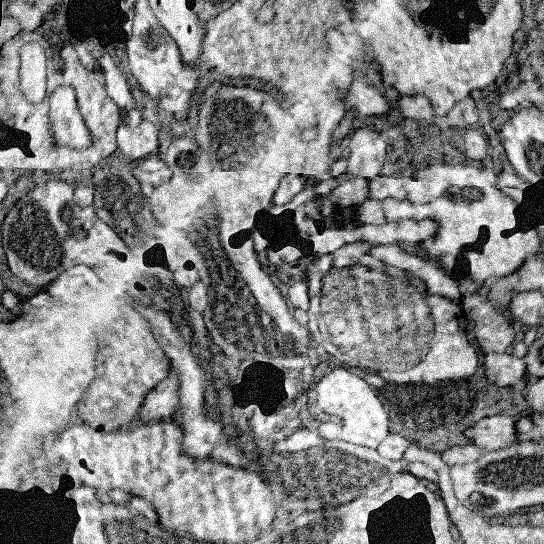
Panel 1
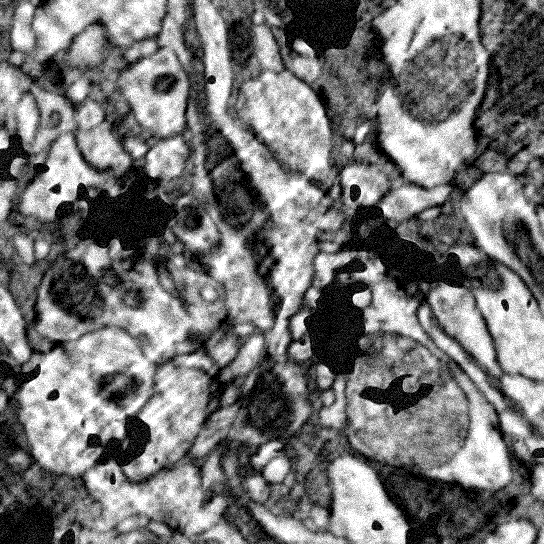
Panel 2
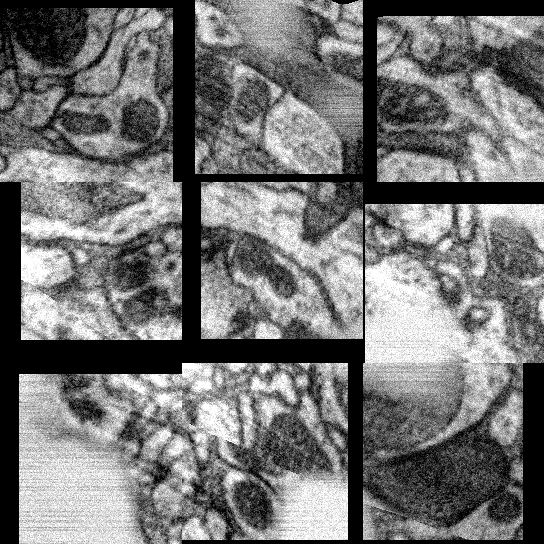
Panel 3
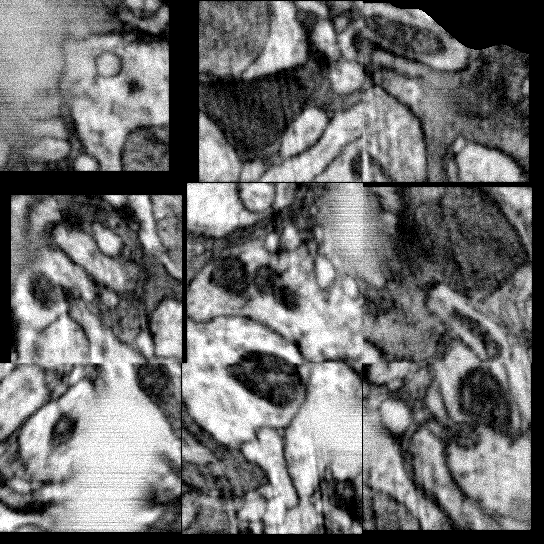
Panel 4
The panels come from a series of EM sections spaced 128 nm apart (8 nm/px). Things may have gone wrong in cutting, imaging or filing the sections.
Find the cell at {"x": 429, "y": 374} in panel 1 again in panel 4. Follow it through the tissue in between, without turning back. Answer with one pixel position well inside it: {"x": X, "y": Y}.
{"x": 156, "y": 86}

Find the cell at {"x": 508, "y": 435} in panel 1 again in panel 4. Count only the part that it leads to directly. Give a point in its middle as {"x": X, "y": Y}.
{"x": 307, "y": 129}

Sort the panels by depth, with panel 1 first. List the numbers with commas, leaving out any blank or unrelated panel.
1, 2, 4, 3

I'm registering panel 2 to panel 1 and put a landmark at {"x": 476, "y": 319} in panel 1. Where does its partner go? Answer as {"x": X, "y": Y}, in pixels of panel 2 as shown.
{"x": 503, "y": 422}

